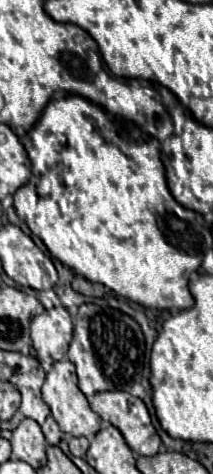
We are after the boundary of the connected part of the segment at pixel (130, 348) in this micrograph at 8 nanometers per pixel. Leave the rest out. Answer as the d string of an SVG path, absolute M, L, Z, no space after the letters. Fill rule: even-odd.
M82 304L74 318L74 338L68 360L76 366L78 388L92 396L106 390L130 390L134 382L148 376L150 352L144 344L142 330L136 320L120 310L104 310L98 304Z

